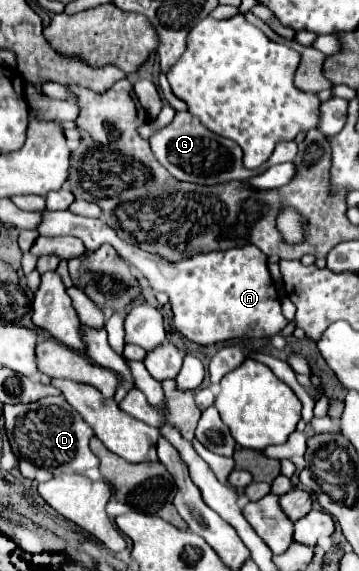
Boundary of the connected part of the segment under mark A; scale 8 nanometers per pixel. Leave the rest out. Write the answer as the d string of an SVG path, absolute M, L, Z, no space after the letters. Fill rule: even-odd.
M42 211L40 215L42 221L36 227L40 235L72 235L82 239L88 251L98 249L102 243L110 243L122 259L132 263L148 279L154 291L162 291L170 297L174 327L194 343L210 345L266 339L278 335L288 325L266 267L266 255L254 245L216 253L198 253L180 263L170 263L122 241L102 219L80 217L70 211Z

